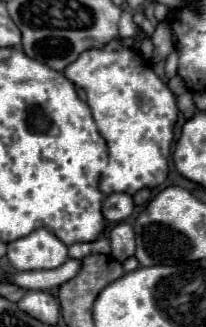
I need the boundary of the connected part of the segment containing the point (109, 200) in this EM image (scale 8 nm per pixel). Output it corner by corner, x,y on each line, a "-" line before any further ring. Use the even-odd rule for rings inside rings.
112,193
112,195
108,195
104,199
104,207
102,207
104,217
110,223
124,221
132,213
132,209
134,209
134,201
132,201
132,197
128,193

